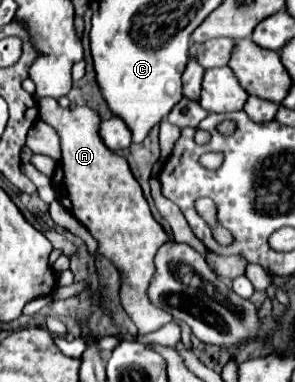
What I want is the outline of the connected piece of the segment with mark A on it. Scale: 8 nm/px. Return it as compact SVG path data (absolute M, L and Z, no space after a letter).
M42 98L38 106L40 118L50 124L62 140L62 158L52 176L58 202L62 202L74 214L74 218L88 228L98 242L98 254L110 258L112 264L122 270L120 300L132 322L138 326L138 334L154 332L172 322L172 316L152 306L146 296L148 282L154 274L152 258L156 256L156 250L171 237L154 219L140 184L134 180L128 168L128 162L108 150L102 142L98 132L102 120L98 112L88 106L62 108L54 98Z

